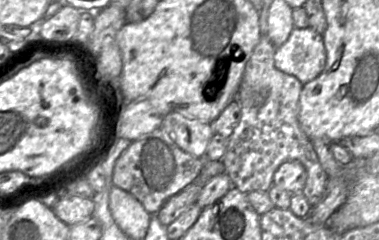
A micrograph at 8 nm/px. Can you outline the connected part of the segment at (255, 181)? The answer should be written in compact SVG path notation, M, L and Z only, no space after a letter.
M262 36L246 64L240 90L263 89L266 91L266 100L261 107L241 106L241 119L228 138L228 146L221 160L224 173L229 176L232 186L243 193L267 192L273 185L277 168L284 162L298 160L307 172L302 193L308 203L314 206L321 200L329 177L319 162L312 141L298 121L299 96L303 84L296 77L275 67L274 54L275 46L267 36Z

